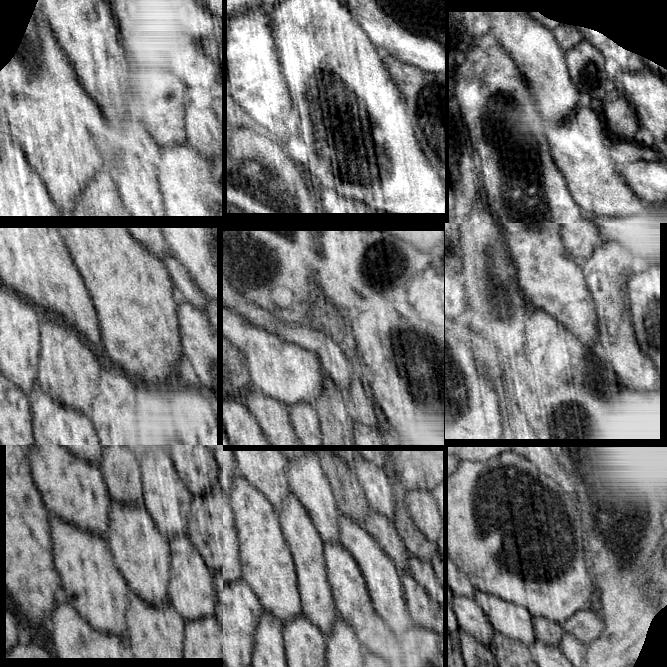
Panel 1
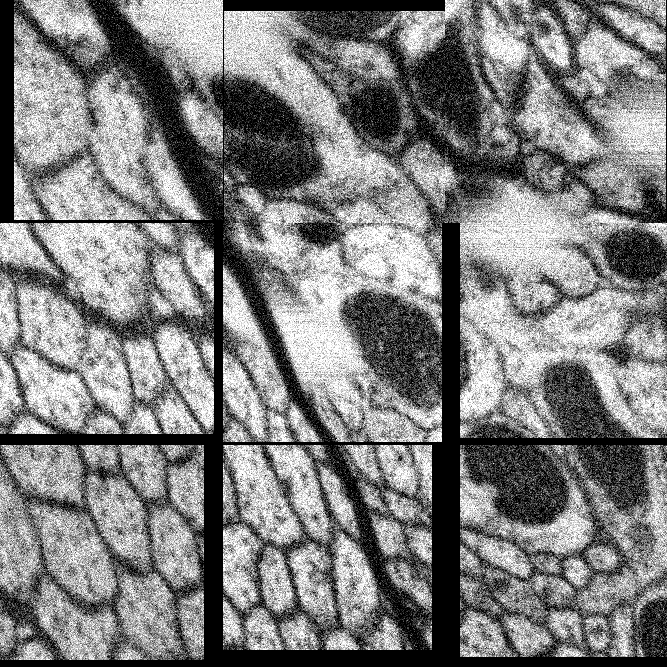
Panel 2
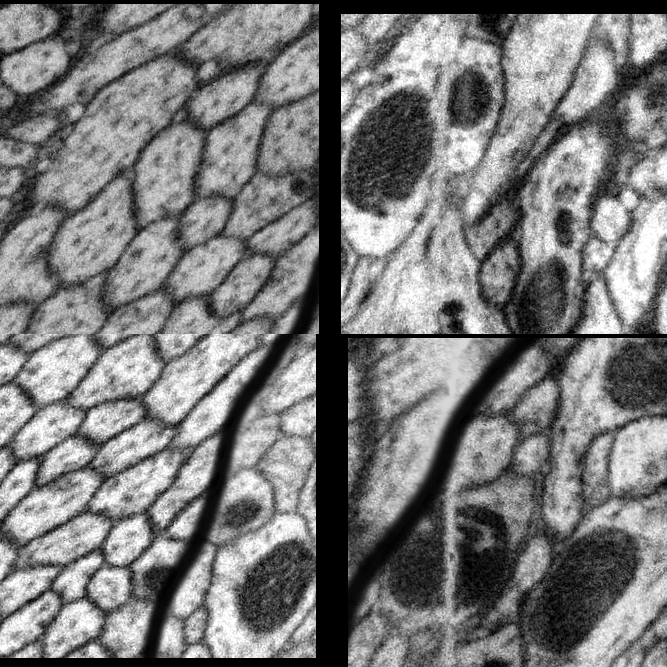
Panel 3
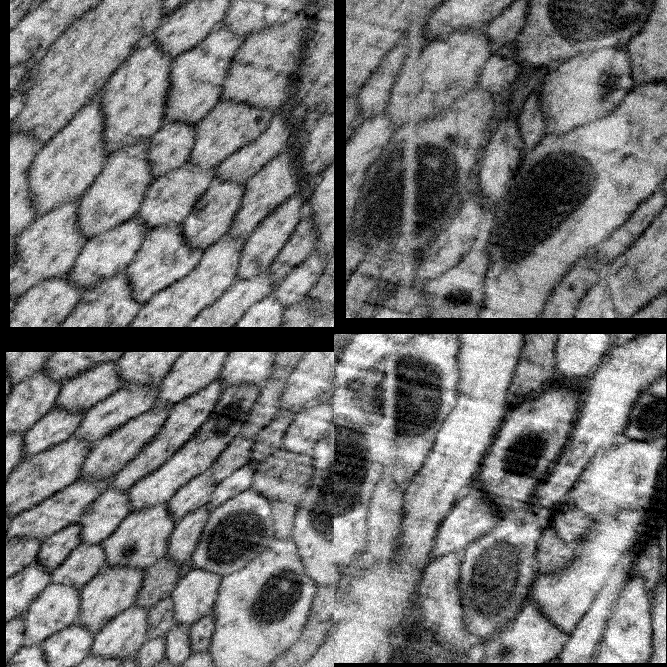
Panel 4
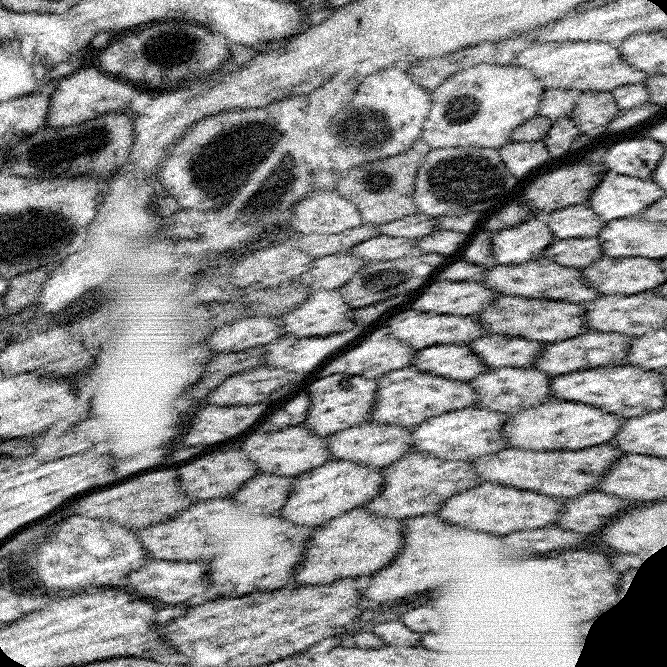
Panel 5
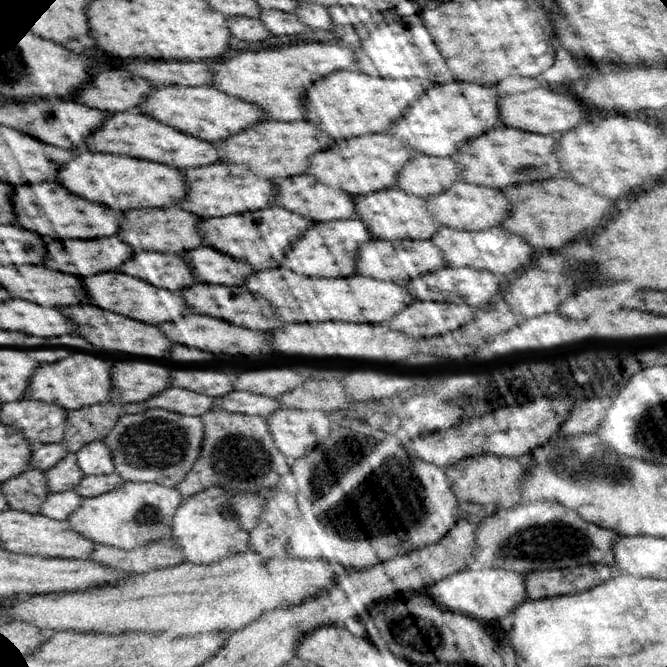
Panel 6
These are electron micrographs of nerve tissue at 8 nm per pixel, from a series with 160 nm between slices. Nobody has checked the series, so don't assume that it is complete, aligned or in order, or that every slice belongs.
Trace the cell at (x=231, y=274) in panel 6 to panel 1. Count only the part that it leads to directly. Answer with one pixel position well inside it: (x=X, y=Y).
(x=270, y=662)

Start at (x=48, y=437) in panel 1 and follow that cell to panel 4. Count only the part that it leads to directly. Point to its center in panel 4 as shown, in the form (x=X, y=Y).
(x=196, y=80)

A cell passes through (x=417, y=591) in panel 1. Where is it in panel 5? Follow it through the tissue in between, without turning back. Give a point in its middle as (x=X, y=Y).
(x=443, y=241)

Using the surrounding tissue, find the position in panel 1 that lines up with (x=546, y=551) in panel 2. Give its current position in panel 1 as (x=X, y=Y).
(x=539, y=605)

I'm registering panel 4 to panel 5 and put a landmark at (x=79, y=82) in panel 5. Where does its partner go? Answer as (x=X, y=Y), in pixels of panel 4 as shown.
(x=586, y=359)

